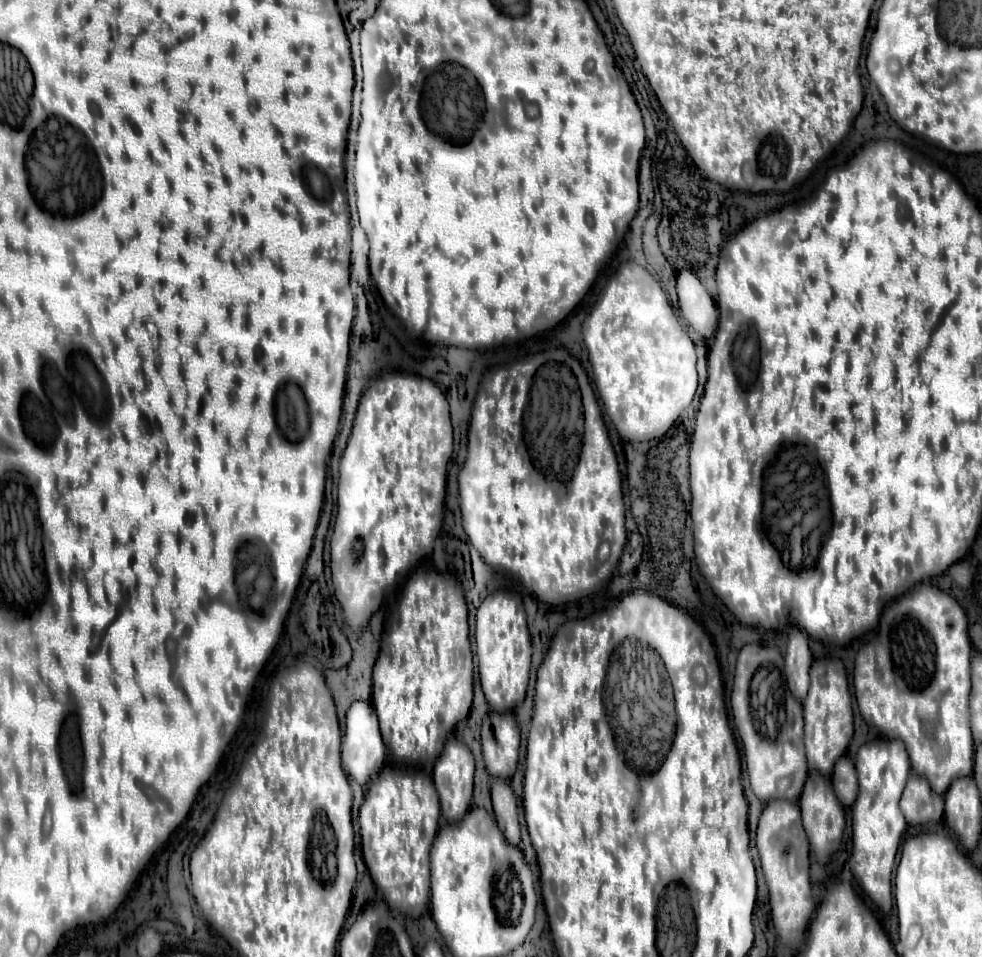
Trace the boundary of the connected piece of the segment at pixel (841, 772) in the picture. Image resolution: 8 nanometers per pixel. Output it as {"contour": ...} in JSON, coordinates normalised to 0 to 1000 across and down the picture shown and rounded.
{"contour":[[[858,790],[852,796],[846,817],[848,817],[848,825],[852,825],[852,834],[856,834],[856,840],[865,844],[873,834],[873,809],[867,792]]]}

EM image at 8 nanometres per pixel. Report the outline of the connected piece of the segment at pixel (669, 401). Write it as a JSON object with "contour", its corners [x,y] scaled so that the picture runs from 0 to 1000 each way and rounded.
{"contour":[[[636,274],[626,284],[626,288],[618,295],[612,311],[604,320],[600,332],[594,336],[594,355],[600,366],[609,416],[616,422],[618,435],[636,462],[673,458],[691,437],[691,433],[704,422],[710,408],[708,362],[698,343],[693,343],[691,334],[687,332],[675,301],[657,280],[645,274]]]}

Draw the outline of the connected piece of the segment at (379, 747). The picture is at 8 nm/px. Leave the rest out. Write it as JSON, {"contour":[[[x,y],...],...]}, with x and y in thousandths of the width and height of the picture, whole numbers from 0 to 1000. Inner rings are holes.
{"contour":[[[362,734],[355,744],[353,744],[353,761],[349,769],[349,780],[347,780],[347,792],[349,792],[349,803],[351,807],[366,817],[370,823],[376,819],[376,813],[384,809],[384,805],[390,800],[392,794],[392,777],[388,773],[386,765],[386,754],[382,748],[382,742],[374,734]]]}

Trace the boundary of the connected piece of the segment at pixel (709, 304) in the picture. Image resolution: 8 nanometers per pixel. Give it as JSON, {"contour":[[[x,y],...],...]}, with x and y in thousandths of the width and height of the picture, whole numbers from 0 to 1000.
{"contour":[[[693,282],[689,286],[689,309],[693,332],[710,349],[724,353],[730,345],[730,320],[706,284]]]}

